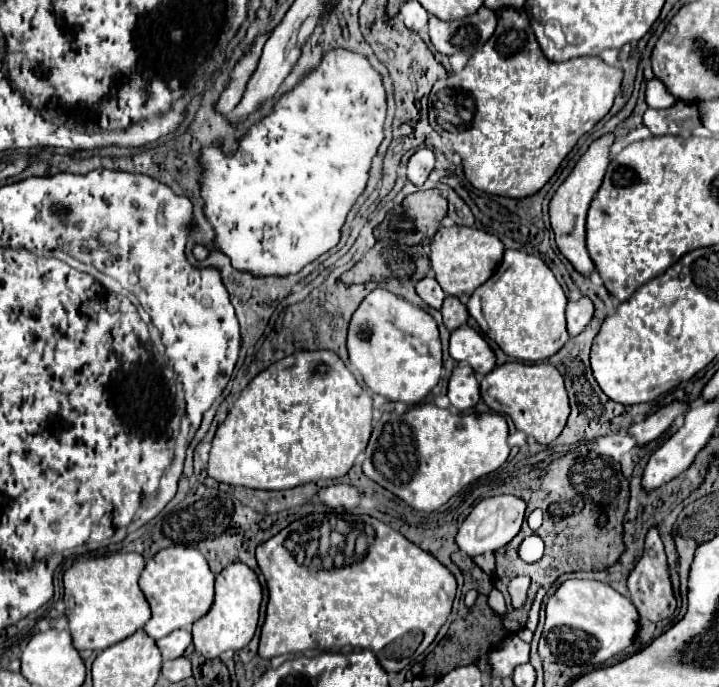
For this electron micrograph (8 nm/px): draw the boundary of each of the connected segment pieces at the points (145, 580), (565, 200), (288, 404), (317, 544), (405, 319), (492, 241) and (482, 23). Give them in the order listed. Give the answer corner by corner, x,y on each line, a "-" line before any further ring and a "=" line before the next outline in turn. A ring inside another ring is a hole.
180,543
159,551
147,561
139,585
151,605
151,619
147,621
145,631
153,639
161,639
175,629
191,629
193,623
201,619
213,605
215,575
211,573
201,551
193,549
192,545
=
607,133
599,139
595,139
589,149
581,155
581,159
577,161
577,165
573,167
573,171
569,173
569,177
561,183
561,187
555,191
551,203
549,203
549,215
551,215
551,229
555,233
555,241
559,251
573,263
573,267
583,273
583,275
591,275
595,265
585,249
585,217
587,217
587,209
589,203
593,201
593,197
597,195
603,177
605,177
605,169
609,165
609,149
615,141
613,133
=
295,351
289,357
261,371
239,395
229,415
219,423
213,437
207,473
227,485
251,489
293,489
311,481
329,481
347,475
359,453
365,451
371,437
373,399
357,383
355,375
345,367
333,351
=
331,511
297,519
257,547
257,563
269,587
267,617
259,643
263,659
281,653
353,645
373,651
385,671
401,671
433,643
451,615
457,593
455,575
437,557
369,515
=
385,289
371,291
353,313
347,335
351,365
363,375
365,385
389,401
421,403
441,379
443,357
435,319
=
441,227
431,243
431,269
435,271
435,279
443,287
447,295
469,299
475,289
479,289
499,267
503,259
505,247
503,243
485,231
471,227
=
481,7
475,15
457,21
439,21
435,17
429,17
429,37
439,53
465,53
471,57
493,35
495,25
495,11

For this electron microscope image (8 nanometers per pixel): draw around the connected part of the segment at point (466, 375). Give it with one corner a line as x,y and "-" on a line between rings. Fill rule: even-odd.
457,365
453,369
453,375
449,379
449,393
447,393
451,405
457,411
467,411
477,405
479,401
479,383
471,371
469,365

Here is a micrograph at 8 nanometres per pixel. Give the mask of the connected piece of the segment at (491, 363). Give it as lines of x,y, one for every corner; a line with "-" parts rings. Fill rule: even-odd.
469,325
459,327
451,333
449,353
455,361
467,361
475,373
487,375
495,369
495,353
489,343

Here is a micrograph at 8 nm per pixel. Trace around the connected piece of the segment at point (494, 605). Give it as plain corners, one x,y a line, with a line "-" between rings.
493,587
493,591
489,593
489,605
491,605
491,609
493,609
495,613
499,613
499,615
505,613
505,599
503,599
501,591
497,591
495,587

